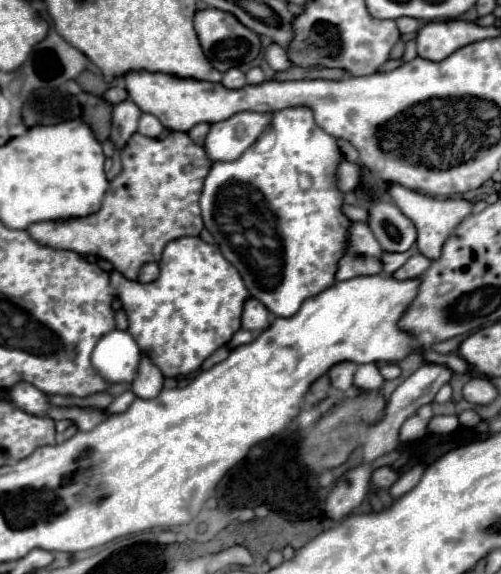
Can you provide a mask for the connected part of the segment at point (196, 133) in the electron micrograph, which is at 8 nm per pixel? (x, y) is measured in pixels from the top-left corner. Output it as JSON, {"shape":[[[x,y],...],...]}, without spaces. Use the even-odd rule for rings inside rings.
{"shape":[[[200,123],[200,125],[194,125],[190,131],[188,131],[188,137],[196,143],[196,145],[204,145],[204,139],[206,139],[206,133],[208,133],[210,125],[208,123]]]}

